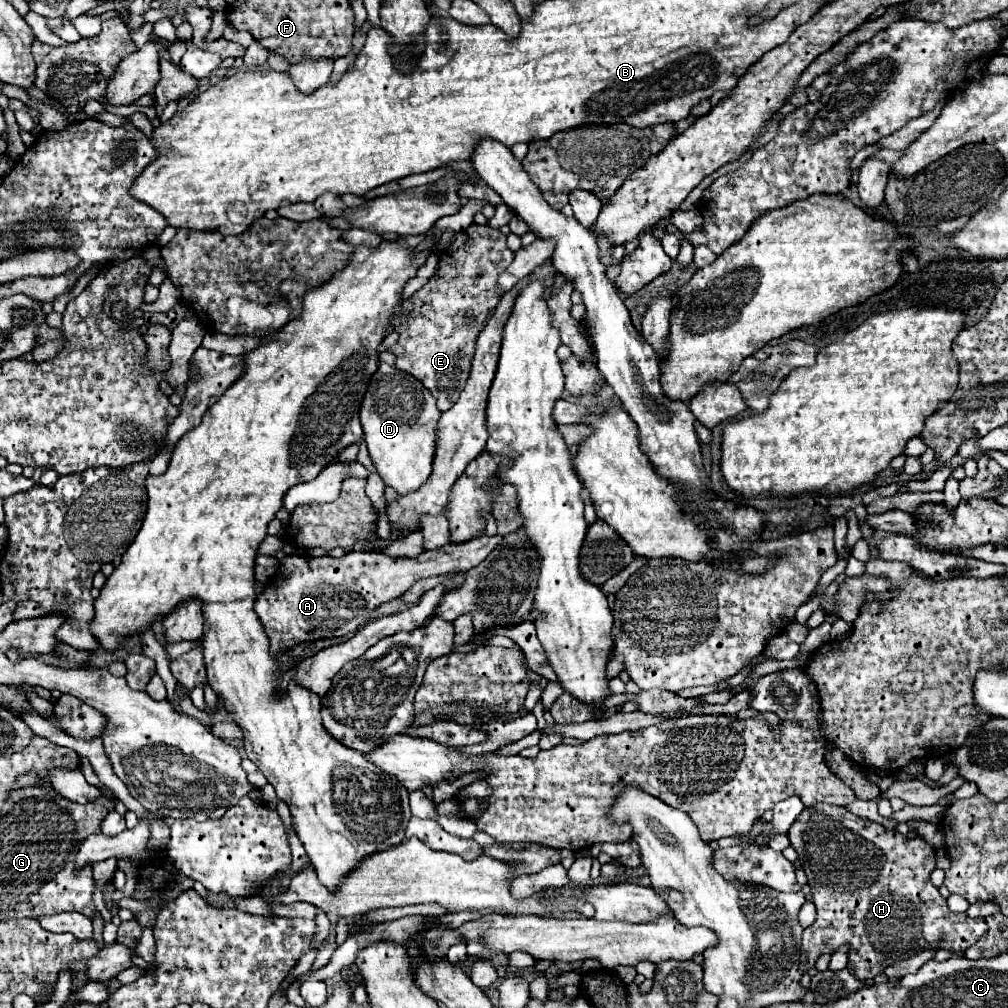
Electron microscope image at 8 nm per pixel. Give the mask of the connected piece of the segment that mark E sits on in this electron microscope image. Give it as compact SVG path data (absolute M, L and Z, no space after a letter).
M471 223L465 231L453 235L455 239L441 253L433 277L409 301L397 305L393 325L399 339L389 347L397 357L395 367L419 379L437 399L439 411L449 411L467 383L475 341L501 299L497 277L515 255L507 247L507 237L487 225Z

